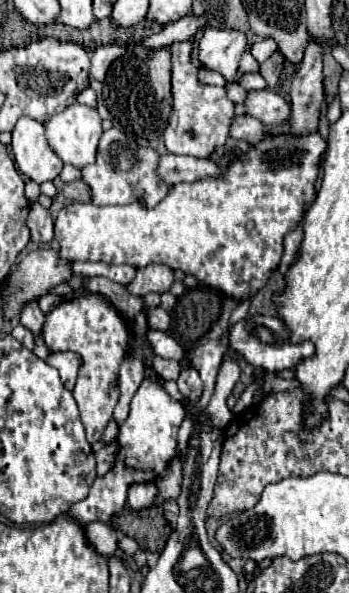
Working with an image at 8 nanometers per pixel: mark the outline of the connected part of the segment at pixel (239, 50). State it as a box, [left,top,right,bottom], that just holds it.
[199,28,267,90]

